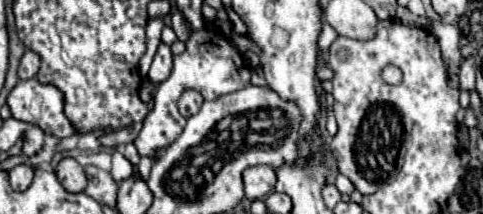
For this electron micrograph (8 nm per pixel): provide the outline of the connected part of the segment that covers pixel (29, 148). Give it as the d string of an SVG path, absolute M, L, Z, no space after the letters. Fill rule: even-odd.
M29 126L23 134L23 154L25 156L35 154L43 146L43 138L45 138L45 132L39 126Z

